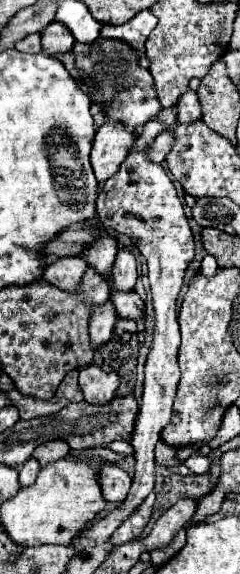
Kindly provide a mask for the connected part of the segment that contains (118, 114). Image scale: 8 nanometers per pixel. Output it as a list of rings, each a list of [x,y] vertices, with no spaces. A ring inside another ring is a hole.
[[[95,39],[93,43],[75,43],[73,47],[75,55],[75,67],[83,71],[89,79],[89,85],[101,93],[99,109],[107,119],[121,121],[129,129],[141,127],[151,117],[155,117],[161,111],[153,77],[151,73],[139,65],[139,53],[123,39]]]

